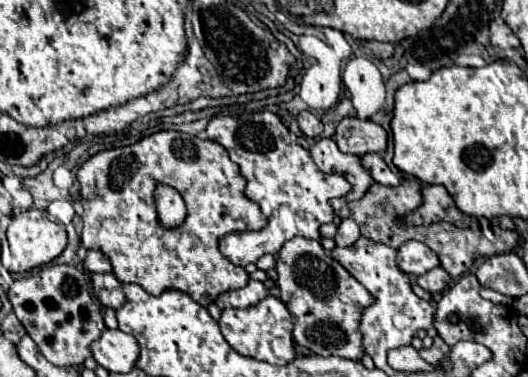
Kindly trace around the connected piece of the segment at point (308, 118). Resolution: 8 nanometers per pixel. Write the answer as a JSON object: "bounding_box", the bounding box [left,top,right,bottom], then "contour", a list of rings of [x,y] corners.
{"bounding_box":[298,111,322,139],"contour":[[[300,111],[298,113],[298,125],[302,129],[302,133],[308,137],[308,139],[318,139],[322,135],[322,121],[312,113],[312,111]]]}

